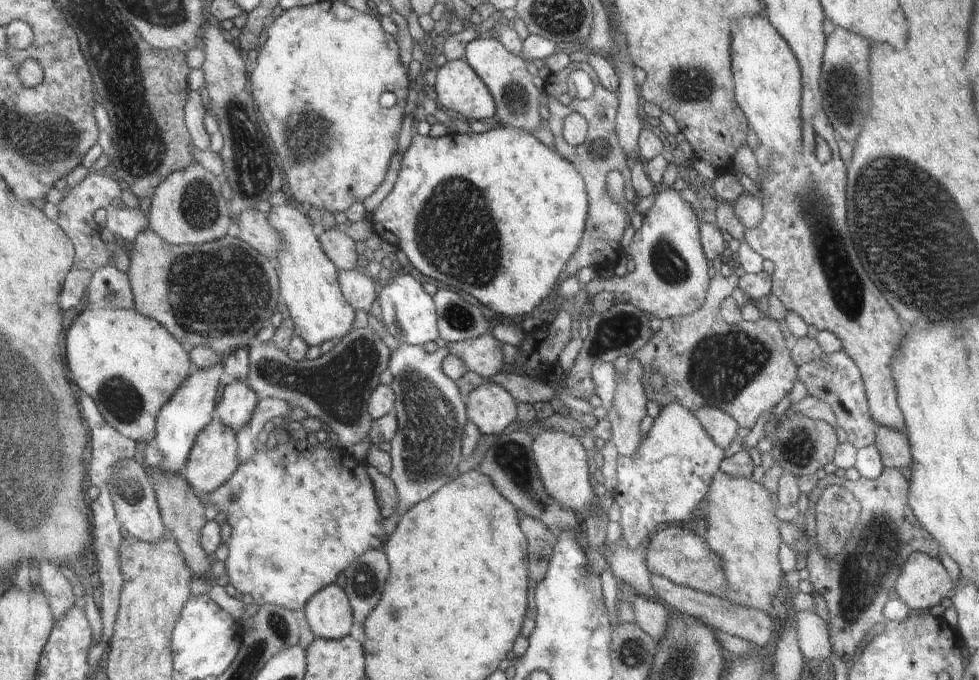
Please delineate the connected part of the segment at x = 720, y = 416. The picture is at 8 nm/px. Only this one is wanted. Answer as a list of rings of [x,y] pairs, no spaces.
[[[711,406],[700,407],[697,417],[704,430],[720,447],[727,448],[730,442],[737,436],[738,423],[726,411]]]

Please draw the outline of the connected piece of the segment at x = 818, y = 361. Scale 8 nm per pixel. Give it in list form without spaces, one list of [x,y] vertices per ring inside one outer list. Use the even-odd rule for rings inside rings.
[[[808,335],[797,337],[790,351],[798,367],[798,378],[806,386],[808,395],[827,402],[837,418],[836,425],[848,435],[848,444],[857,449],[873,444],[876,422],[871,415],[863,378],[856,363],[842,350],[831,355],[826,354],[815,338]]]

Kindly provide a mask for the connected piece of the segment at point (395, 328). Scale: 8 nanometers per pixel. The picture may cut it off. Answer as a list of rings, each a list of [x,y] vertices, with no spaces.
[[[408,273],[398,274],[387,281],[378,293],[378,302],[383,314],[382,323],[398,342],[411,345],[423,346],[438,338],[439,326],[436,326],[438,310],[434,310],[434,301],[428,296],[425,288],[422,288],[412,276],[408,276]]]

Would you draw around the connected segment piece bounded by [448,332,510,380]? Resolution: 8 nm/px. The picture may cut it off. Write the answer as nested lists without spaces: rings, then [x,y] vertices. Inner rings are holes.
[[[486,332],[478,338],[448,344],[449,354],[458,355],[468,371],[490,379],[509,361],[509,350],[502,346],[491,333]]]

